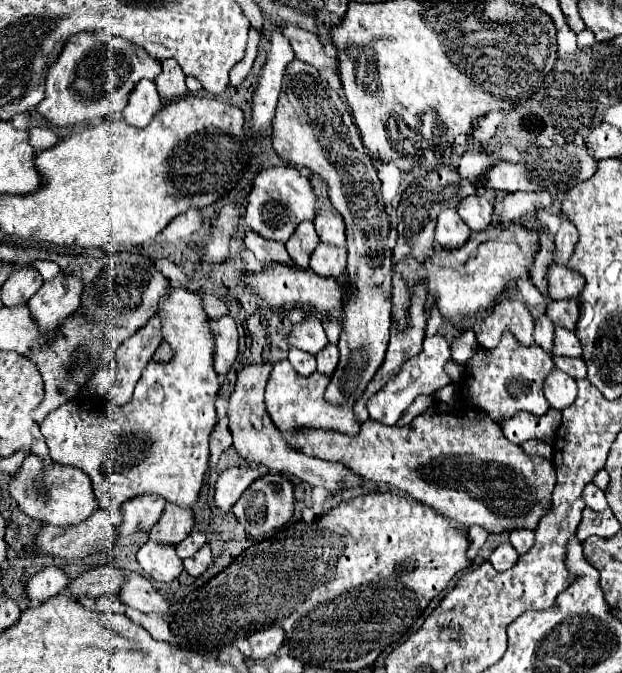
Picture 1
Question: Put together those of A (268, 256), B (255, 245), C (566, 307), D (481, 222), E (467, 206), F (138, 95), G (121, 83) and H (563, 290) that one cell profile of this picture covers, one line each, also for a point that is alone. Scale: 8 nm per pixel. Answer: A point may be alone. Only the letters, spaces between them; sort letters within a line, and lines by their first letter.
A B
C
D E
F
G
H

